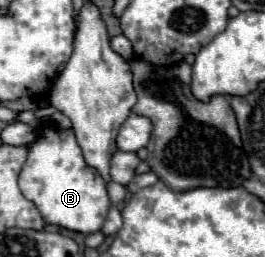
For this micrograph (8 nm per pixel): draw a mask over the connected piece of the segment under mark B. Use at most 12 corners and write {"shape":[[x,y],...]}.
{"shape":[[37,128],[19,188],[47,224],[99,232],[111,206],[73,130]]}

